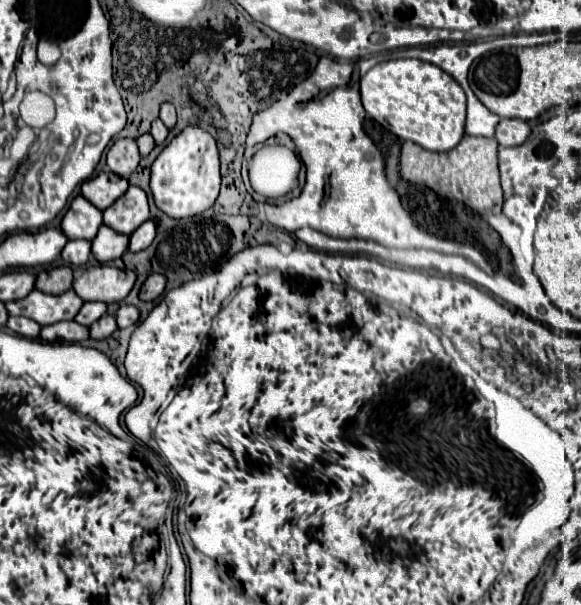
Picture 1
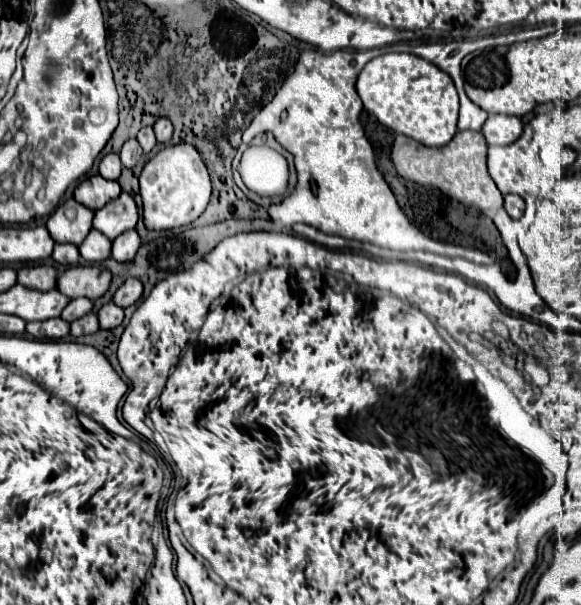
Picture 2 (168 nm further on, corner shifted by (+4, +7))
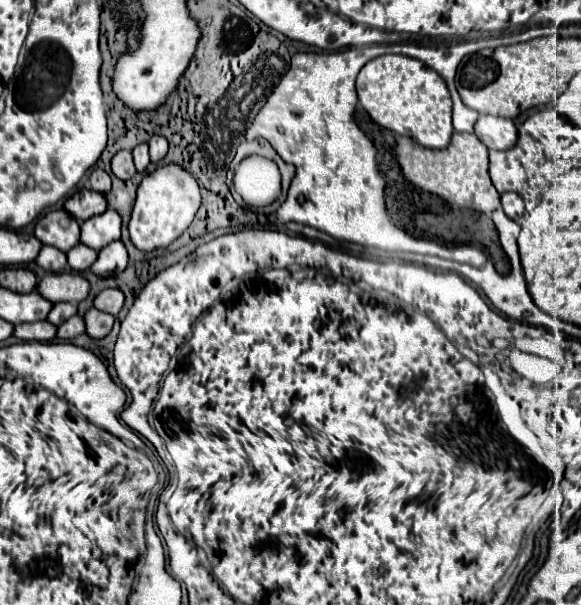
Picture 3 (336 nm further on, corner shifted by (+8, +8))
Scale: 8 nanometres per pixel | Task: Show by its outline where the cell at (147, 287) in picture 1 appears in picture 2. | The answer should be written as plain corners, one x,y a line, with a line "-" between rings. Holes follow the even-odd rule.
126,279
122,283
122,287
114,293
112,303
122,307
122,309
126,309
126,307
130,307
132,303
136,303
142,297
142,289
144,287
142,287
142,283
138,279

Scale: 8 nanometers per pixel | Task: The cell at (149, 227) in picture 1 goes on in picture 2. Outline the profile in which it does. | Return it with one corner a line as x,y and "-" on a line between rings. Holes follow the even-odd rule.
132,229
128,233
122,233
120,237
116,237
112,241
112,259
116,259
118,263
128,263
134,259
136,251
140,247
140,237
138,233

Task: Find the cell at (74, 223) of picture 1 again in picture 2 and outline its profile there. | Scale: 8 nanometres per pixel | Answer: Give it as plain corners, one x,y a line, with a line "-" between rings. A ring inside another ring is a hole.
74,199
64,201
48,219
48,233
56,243
80,245
86,239
86,233
92,229
94,213

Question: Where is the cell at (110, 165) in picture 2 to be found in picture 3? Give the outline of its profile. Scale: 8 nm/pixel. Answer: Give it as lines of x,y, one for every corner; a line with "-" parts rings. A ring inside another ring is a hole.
96,168
90,174
90,184
92,184
92,190
98,190
98,192
108,194
112,180
110,180
110,174
104,168

